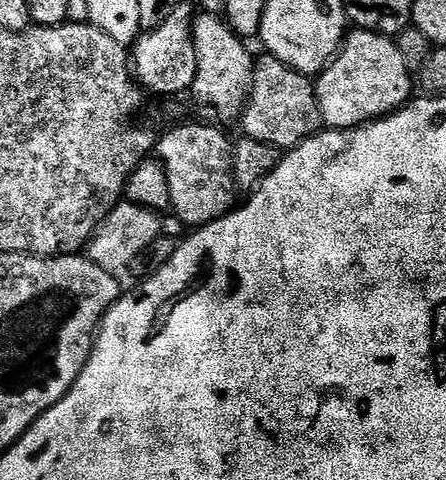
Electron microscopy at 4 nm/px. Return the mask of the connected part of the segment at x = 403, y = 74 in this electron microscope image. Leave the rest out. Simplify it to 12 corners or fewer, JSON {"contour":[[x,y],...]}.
{"contour":[[353,29],[315,79],[320,121],[401,109],[413,71],[393,39]]}

